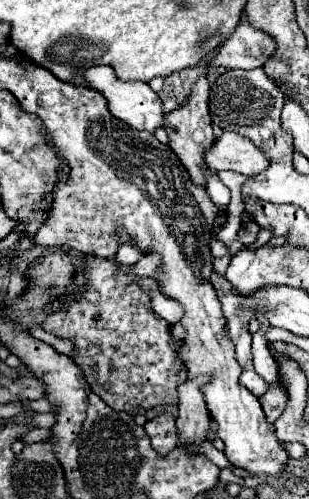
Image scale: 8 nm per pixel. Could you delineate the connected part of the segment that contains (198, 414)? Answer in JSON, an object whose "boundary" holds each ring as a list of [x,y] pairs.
{"boundary":[[[201,374],[197,378],[187,378],[179,388],[179,446],[187,442],[199,442],[207,436],[209,430],[209,410],[201,392],[201,386],[211,380],[211,374]]]}

